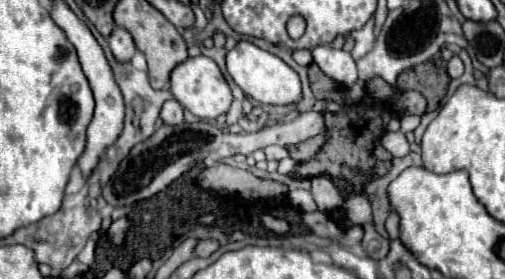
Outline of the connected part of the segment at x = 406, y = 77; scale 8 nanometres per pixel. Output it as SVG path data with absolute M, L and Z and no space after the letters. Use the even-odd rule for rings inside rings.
M426 61L422 65L402 71L396 79L396 89L402 93L410 89L420 91L428 101L426 111L436 111L440 99L446 95L448 83L450 83L448 73L442 67L436 67L434 61ZM432 81L434 81L434 95L432 95Z

